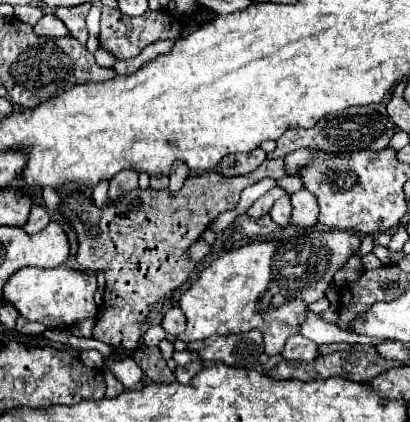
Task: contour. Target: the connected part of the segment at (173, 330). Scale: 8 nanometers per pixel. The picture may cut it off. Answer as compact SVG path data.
M174 306L172 310L168 310L168 312L164 314L162 328L164 328L170 336L174 336L174 338L178 338L178 336L184 332L184 328L186 328L186 318L184 318L184 314L182 314L182 310L180 310L178 306Z

